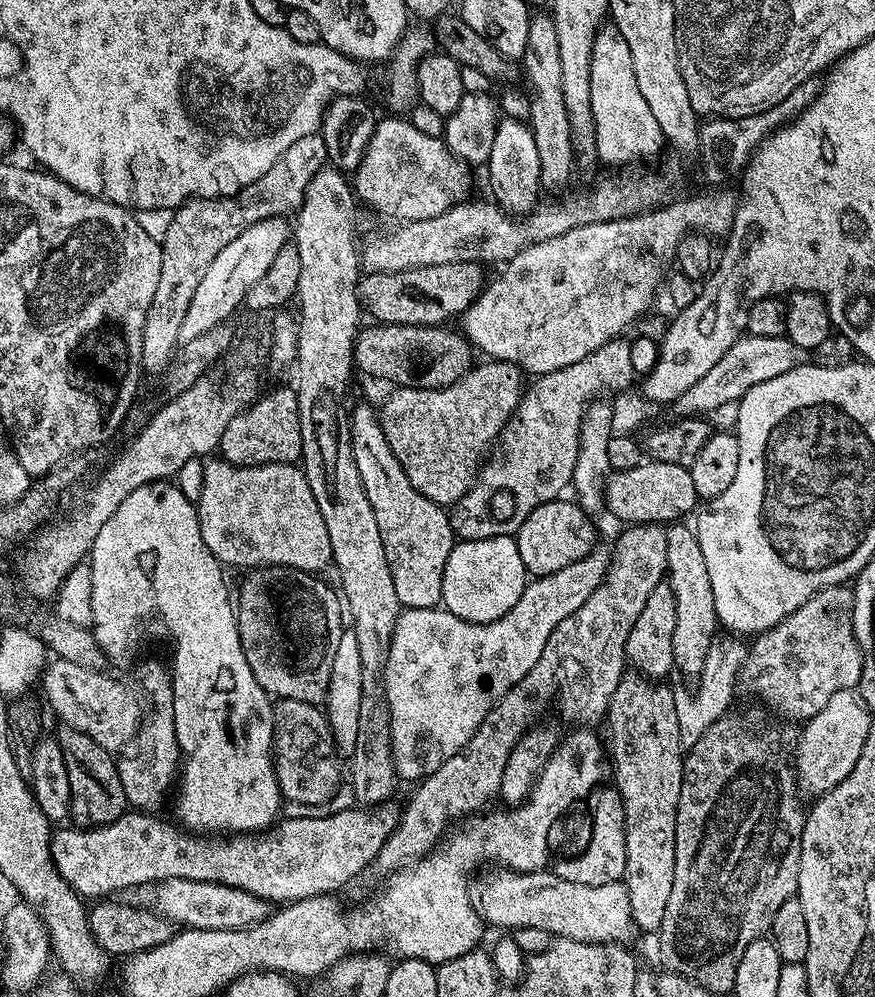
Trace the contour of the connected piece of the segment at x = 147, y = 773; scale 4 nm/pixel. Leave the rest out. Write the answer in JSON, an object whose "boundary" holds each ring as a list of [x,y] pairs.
{"boundary":[[[146,660],[139,665],[140,684],[152,695],[153,706],[160,709],[150,713],[149,716],[147,713],[130,751],[124,754],[129,756],[121,755],[116,765],[122,778],[122,790],[126,790],[129,805],[136,810],[156,810],[156,807],[167,798],[168,791],[171,788],[173,791],[178,780],[178,765],[182,760],[178,738],[174,734],[172,673],[165,661],[163,664],[160,660]]]}

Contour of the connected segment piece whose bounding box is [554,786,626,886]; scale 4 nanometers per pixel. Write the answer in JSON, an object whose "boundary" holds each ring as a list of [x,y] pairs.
{"boundary":[[[600,786],[591,793],[590,811],[592,833],[586,850],[577,856],[560,858],[555,861],[556,875],[574,882],[578,886],[606,886],[623,881],[626,870],[626,822],[622,810],[622,798],[614,786]]]}

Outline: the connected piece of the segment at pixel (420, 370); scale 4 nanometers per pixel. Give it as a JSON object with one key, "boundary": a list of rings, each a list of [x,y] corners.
{"boundary":[[[389,324],[387,326],[361,327],[356,337],[356,349],[352,358],[357,369],[376,380],[389,380],[392,386],[401,388],[445,388],[458,383],[474,366],[474,349],[459,331],[447,332],[444,326],[425,326],[422,324]]]}

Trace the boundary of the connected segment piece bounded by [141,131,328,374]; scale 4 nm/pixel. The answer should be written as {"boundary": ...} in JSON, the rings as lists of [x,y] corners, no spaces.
{"boundary":[[[317,131],[311,132],[298,138],[281,160],[246,189],[246,194],[188,200],[173,211],[170,230],[166,230],[166,238],[160,244],[161,277],[142,334],[141,366],[145,373],[163,373],[173,359],[181,343],[182,318],[190,310],[190,300],[194,298],[194,290],[198,290],[198,282],[202,282],[202,274],[206,274],[206,266],[242,230],[259,220],[295,213],[304,200],[310,179],[327,165],[327,158],[325,139]]]}

